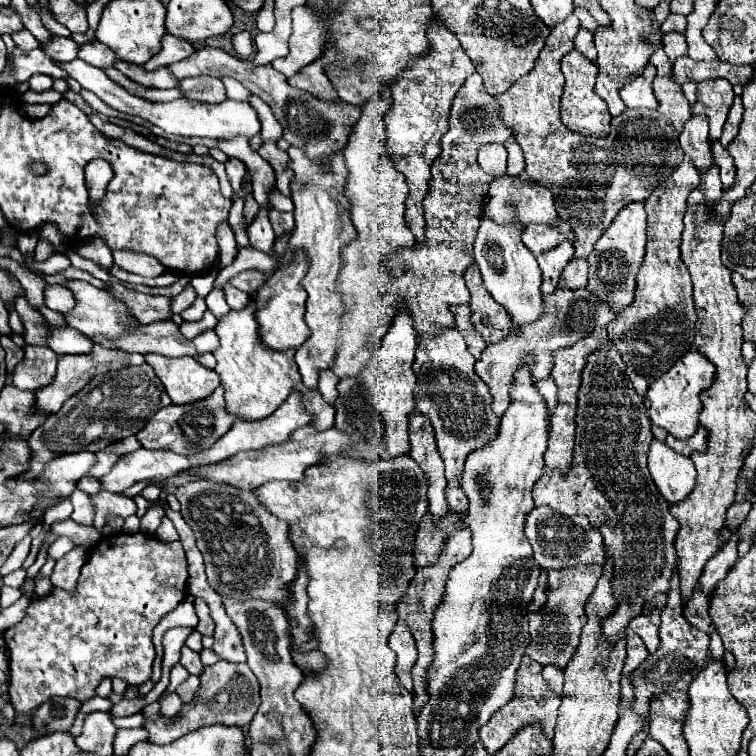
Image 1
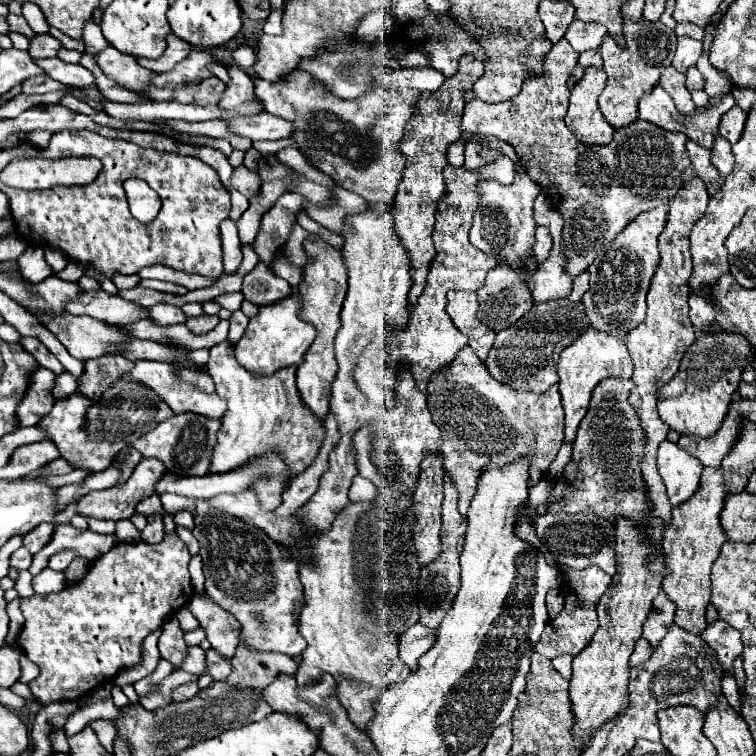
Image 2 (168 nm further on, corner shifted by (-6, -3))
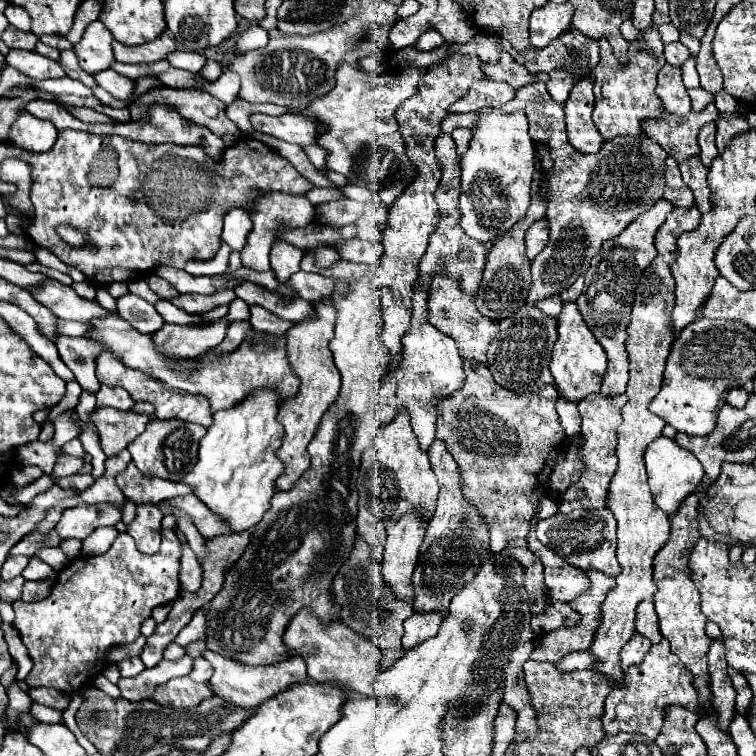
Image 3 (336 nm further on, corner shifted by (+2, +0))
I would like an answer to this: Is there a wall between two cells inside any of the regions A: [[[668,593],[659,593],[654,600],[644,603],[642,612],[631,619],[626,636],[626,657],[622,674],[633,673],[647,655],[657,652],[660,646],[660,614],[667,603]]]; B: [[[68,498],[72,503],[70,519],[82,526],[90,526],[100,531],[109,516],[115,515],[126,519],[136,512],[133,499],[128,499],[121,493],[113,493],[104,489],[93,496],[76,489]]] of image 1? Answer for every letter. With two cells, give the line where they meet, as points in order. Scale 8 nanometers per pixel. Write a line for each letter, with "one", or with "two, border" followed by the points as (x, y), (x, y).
A: two, border (628, 629), (643, 642), (649, 654)
B: two, border (92, 496), (95, 507), (93, 527)

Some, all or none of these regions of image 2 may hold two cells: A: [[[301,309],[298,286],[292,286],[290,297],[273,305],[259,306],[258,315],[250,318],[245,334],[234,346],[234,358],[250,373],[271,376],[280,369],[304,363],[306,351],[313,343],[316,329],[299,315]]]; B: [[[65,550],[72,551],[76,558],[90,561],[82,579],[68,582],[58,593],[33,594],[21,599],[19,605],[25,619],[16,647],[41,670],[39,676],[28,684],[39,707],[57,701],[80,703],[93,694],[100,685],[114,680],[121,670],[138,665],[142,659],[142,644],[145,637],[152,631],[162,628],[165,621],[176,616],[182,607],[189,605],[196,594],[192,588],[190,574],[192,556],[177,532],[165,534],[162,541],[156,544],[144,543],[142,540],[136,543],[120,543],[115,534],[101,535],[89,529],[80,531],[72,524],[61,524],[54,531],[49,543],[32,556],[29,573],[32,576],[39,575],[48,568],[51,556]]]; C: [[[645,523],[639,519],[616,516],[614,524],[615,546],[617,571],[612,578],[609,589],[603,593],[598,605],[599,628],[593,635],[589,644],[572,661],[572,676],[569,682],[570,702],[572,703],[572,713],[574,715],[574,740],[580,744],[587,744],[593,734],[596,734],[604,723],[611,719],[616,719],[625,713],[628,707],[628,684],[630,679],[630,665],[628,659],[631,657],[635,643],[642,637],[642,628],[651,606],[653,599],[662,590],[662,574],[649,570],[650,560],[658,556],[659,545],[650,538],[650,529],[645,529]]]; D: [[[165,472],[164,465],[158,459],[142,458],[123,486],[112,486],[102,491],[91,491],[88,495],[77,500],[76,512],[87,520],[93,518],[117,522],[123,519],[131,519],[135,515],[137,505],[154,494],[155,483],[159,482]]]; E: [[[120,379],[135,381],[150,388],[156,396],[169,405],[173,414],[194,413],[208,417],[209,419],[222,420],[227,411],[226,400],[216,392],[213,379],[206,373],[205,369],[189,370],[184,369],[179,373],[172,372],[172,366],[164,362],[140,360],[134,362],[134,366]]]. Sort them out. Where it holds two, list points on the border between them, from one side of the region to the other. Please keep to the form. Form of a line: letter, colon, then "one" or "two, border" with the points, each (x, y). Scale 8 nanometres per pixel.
A: one
B: two, border (117, 541), (110, 549), (90, 562)
C: one
D: one
E: one

